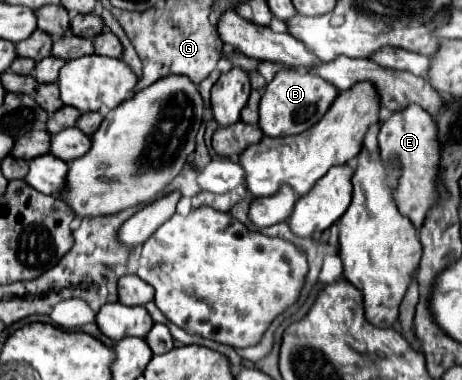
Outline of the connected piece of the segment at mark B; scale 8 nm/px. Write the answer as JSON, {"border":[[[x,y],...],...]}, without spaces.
{"border":[[[281,68],[273,80],[265,86],[259,106],[259,128],[265,136],[293,136],[317,124],[337,98],[337,88],[323,78],[305,70]]]}

